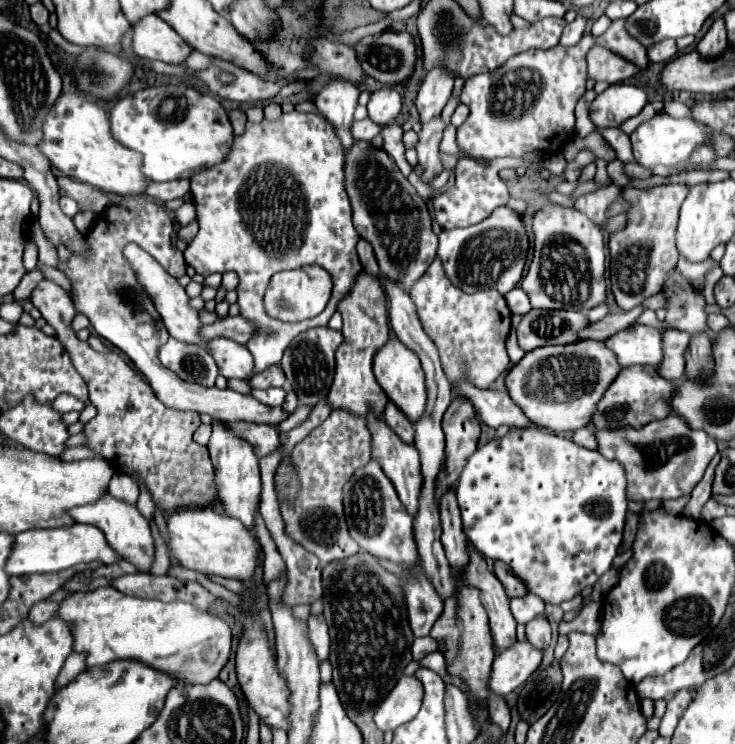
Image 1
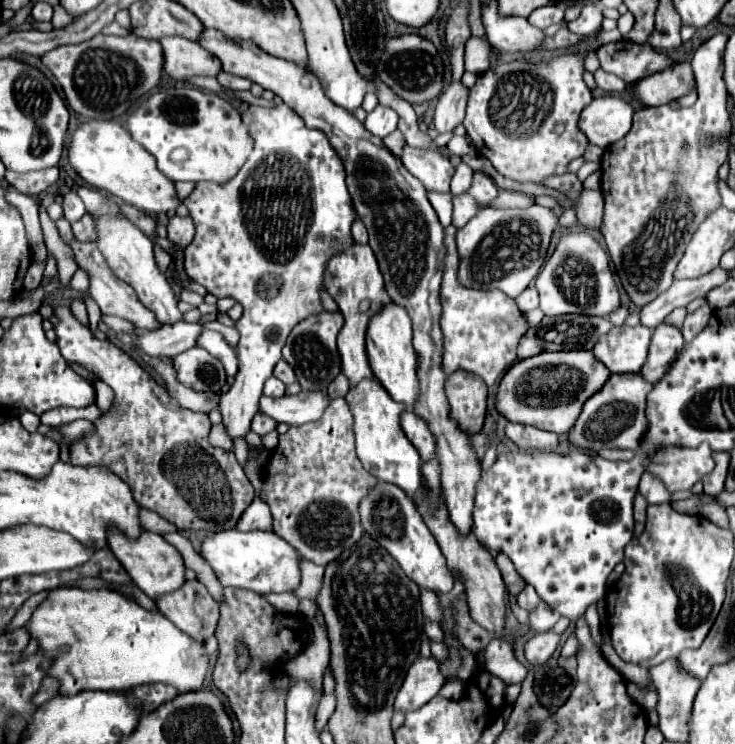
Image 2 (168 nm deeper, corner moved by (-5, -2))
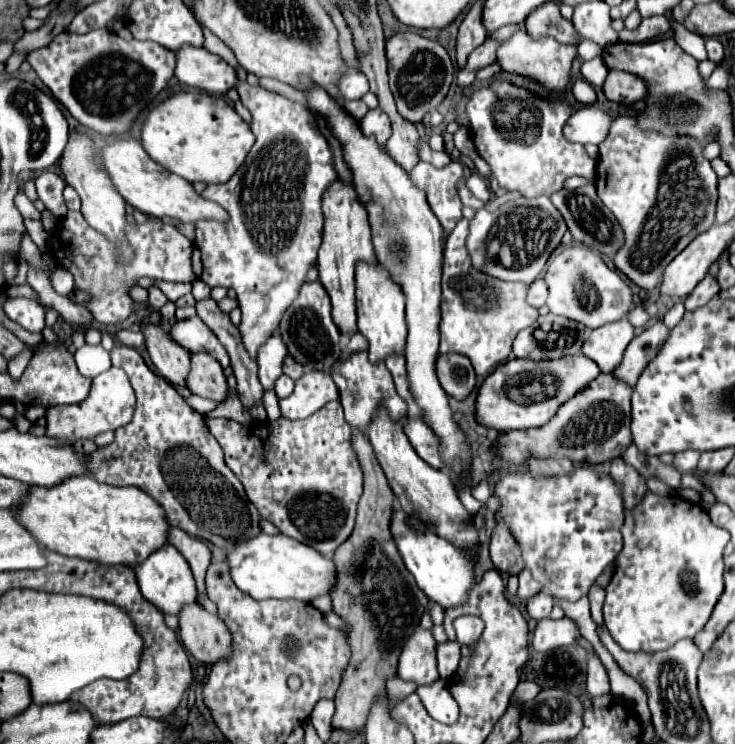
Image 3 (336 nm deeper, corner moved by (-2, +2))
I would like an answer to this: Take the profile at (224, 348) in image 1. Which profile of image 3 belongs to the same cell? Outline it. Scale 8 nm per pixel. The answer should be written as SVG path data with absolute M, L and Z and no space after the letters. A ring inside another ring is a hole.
M198 316L178 320L170 330L170 338L174 338L174 342L178 342L178 346L188 350L190 354L206 352L206 354L214 356L222 368L230 366L230 358L228 358L224 346L218 342L216 334Z

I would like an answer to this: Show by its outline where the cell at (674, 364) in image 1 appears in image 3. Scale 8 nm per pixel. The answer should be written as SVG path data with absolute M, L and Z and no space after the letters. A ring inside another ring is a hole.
M654 322L644 332L640 332L634 338L634 342L630 342L630 346L626 348L622 366L618 366L616 372L612 372L614 378L618 378L620 382L626 382L628 386L634 386L642 370L648 366L650 358L654 358L658 348L664 344L668 334L670 330L662 322Z

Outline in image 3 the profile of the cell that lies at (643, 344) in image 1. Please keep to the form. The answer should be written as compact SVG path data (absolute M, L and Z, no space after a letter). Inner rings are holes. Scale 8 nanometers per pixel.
M628 320L612 322L592 330L580 352L586 358L594 360L602 372L612 372L622 362L624 350L634 338L634 334L634 326Z

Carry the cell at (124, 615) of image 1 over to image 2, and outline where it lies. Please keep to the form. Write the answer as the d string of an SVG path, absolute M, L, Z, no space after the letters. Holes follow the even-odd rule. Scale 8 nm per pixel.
M55 588L47 600L33 612L27 622L31 636L39 640L39 650L55 658L49 676L55 676L61 682L61 694L73 696L83 690L127 690L143 684L167 684L179 692L195 692L203 686L203 680L209 670L209 652L205 642L195 642L185 632L177 630L161 612L149 612L125 598L115 590L79 590L79 588ZM59 646L69 646L67 652L61 652Z

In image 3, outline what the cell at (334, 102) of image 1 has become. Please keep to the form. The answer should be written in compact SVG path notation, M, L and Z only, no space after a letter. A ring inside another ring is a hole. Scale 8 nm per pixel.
M348 68L344 78L338 82L338 86L340 86L340 94L344 100L360 100L368 92L366 76L352 68Z

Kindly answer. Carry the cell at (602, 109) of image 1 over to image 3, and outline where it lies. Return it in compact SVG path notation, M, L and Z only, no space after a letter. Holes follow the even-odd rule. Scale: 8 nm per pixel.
M586 106L576 110L566 126L564 134L568 142L578 142L578 144L600 144L610 128L612 120L606 112L602 112L598 106Z

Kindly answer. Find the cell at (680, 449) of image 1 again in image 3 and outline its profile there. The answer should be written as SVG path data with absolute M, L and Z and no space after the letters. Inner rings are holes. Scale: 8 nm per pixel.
M686 450L686 452L678 452L676 458L674 458L674 466L678 472L686 474L686 472L692 472L698 464L698 458L700 458L700 452L698 450Z

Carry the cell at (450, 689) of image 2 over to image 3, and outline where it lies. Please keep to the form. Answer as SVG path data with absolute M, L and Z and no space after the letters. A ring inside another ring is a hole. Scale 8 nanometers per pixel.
M438 680L432 686L418 686L416 694L420 696L420 700L424 700L424 707L435 720L444 724L458 720L458 704L448 692L444 680Z

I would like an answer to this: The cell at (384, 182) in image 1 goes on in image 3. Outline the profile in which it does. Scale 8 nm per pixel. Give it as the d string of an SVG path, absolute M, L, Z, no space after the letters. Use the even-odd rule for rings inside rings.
M308 84L308 88L302 88L302 92L306 94L308 104L324 114L324 118L328 120L328 128L332 130L332 134L342 142L344 146L344 160L348 164L348 168L352 170L354 176L354 184L356 184L356 192L360 202L364 204L364 208L368 210L368 220L372 226L372 242L374 242L374 252L378 262L390 272L390 276L402 286L404 294L406 294L406 322L408 322L408 342L406 342L406 366L408 366L408 374L410 374L410 388L414 398L418 400L418 406L424 410L426 416L426 424L434 430L434 434L440 440L440 452L446 460L446 466L450 468L454 458L460 458L464 464L472 462L472 454L470 454L470 446L466 442L466 436L462 434L462 430L458 430L458 424L452 420L452 410L448 406L448 396L442 390L442 386L438 384L436 378L436 356L438 356L438 342L440 342L440 334L438 334L438 324L440 324L440 276L442 276L442 226L438 224L438 218L430 212L430 206L426 202L426 194L422 190L418 190L410 176L386 154L386 150L382 146L376 144L374 138L366 138L358 124L354 124L354 118L348 118L348 114L344 110L338 108L338 104L322 90L322 88L312 88L312 84Z

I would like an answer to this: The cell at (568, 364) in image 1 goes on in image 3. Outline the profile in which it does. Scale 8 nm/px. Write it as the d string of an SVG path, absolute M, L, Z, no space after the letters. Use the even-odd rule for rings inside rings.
M582 354L544 362L512 358L498 366L498 370L494 370L478 388L476 422L498 432L538 428L546 424L566 400L570 400L580 388L588 386L598 374L600 370L596 362L590 362L590 358Z

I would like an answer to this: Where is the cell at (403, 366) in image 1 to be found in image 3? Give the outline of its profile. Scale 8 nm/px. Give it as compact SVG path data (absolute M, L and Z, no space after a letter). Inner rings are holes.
M356 262L356 306L358 306L358 330L368 338L370 360L380 362L386 360L392 352L402 352L406 346L406 320L404 320L404 304L406 298L402 288L382 270L382 266Z

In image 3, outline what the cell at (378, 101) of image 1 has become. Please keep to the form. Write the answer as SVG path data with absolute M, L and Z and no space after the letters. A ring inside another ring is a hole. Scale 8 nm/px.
M374 108L370 110L362 120L360 120L360 130L364 136L372 136L376 138L376 142L380 146L384 146L384 142L390 138L390 118L380 110L380 108Z

